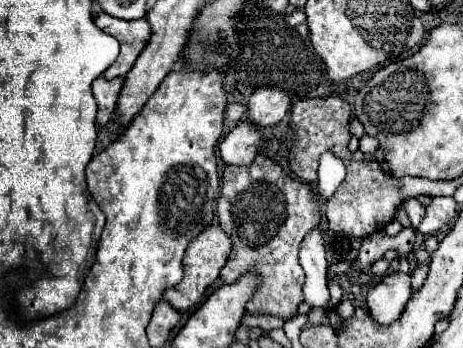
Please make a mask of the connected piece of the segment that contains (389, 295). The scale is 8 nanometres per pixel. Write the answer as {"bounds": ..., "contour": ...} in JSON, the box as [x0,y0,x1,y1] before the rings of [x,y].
{"bounds":[366,273,412,326],"contour":[[[394,273],[384,276],[382,282],[368,290],[366,296],[370,316],[382,326],[388,326],[398,320],[404,312],[408,298],[412,296],[411,274]]]}

